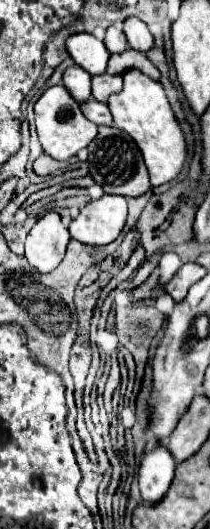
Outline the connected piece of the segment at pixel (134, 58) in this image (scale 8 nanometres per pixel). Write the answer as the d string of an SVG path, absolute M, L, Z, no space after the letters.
M126 50L126 52L122 52L122 54L112 54L106 72L108 72L108 74L124 74L124 72L128 72L128 70L132 70L132 68L144 72L144 74L150 76L152 80L160 80L158 68L146 58L146 54L136 52L136 50Z

